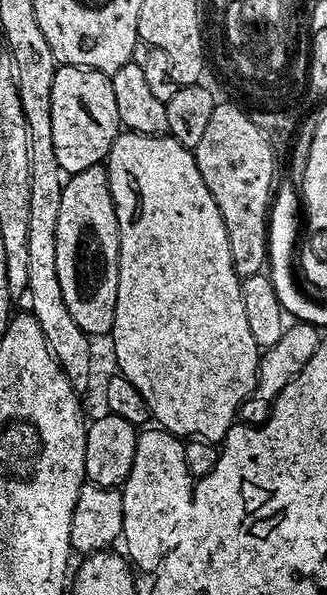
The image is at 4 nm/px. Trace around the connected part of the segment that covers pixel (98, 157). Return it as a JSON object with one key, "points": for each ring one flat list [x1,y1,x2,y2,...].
{"points":[[59,66,53,76,53,152,57,152,57,164,64,175,70,176,77,172,85,172,85,168,100,165,106,159,107,153,113,148,113,140,121,133,121,123,117,112,117,100,113,97,113,84,108,75,99,70,90,70,84,66]]}

